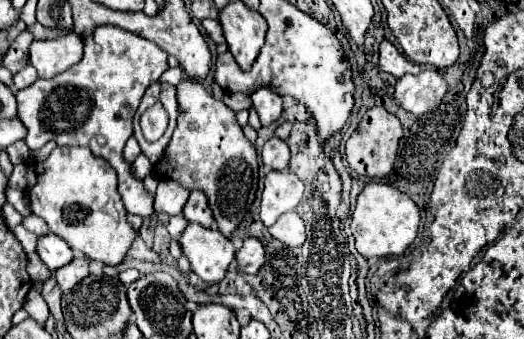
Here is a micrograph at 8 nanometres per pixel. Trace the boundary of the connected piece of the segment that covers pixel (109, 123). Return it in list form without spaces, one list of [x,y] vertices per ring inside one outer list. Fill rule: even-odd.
[[[114,26],[98,28],[96,32],[92,32],[90,36],[84,38],[84,58],[80,60],[80,64],[72,66],[70,70],[58,74],[52,80],[38,78],[36,84],[32,84],[30,88],[24,88],[16,94],[18,118],[28,128],[28,136],[26,136],[28,148],[38,150],[50,140],[56,140],[58,146],[86,146],[86,148],[90,148],[90,152],[94,156],[104,158],[118,172],[118,188],[120,188],[126,210],[142,216],[142,218],[154,214],[152,196],[144,190],[140,180],[130,176],[130,164],[126,164],[122,160],[122,150],[124,150],[126,140],[133,133],[134,112],[136,112],[136,108],[146,92],[146,86],[156,82],[166,70],[168,70],[168,54],[160,46],[156,46],[154,42],[132,34],[132,32],[126,32],[122,28],[114,28]]]

